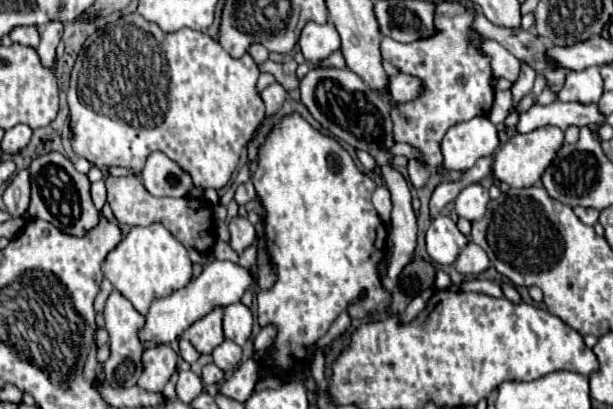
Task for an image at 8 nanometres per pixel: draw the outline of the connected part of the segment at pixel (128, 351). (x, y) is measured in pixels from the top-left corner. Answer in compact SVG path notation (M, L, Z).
M117 290L111 292L103 314L105 314L105 328L109 330L109 344L111 344L111 356L103 364L105 380L111 386L135 386L139 380L139 374L143 372L143 364L141 364L143 342L139 340L139 330L143 330L145 316L141 316L133 308L133 304L123 294L119 294Z

